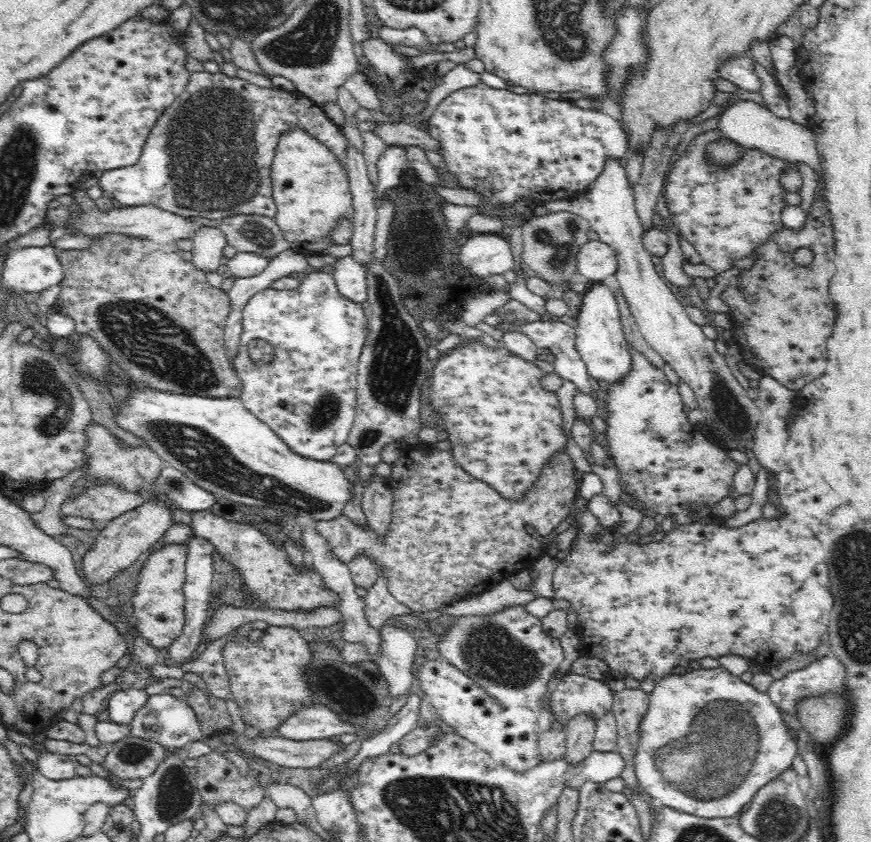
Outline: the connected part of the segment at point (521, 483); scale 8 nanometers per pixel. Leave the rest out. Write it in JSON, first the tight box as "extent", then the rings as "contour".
{"extent":[424,342,568,500],"contour":[[[472,342],[450,356],[444,356],[432,370],[430,388],[424,392],[428,404],[440,410],[448,442],[452,444],[454,462],[468,474],[508,500],[522,499],[552,460],[564,451],[568,443],[568,418],[564,418],[556,393],[542,387],[544,372],[508,350],[492,350]]]}

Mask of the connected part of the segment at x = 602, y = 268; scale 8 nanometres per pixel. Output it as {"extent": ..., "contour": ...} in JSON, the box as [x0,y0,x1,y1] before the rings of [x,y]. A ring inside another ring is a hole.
{"extent":[576,240,618,284],"contour":[[[589,240],[576,257],[577,270],[592,284],[612,284],[618,270],[616,253],[602,241]]]}

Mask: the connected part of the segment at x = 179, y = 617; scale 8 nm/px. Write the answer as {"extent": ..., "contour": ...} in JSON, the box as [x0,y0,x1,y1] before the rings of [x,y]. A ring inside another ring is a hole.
{"extent":[132,543,190,650],"contour":[[[174,543],[163,545],[153,553],[152,558],[148,558],[148,562],[140,570],[136,591],[132,596],[132,606],[134,608],[134,616],[138,620],[138,627],[136,629],[149,640],[152,646],[160,650],[168,650],[179,639],[185,627],[185,604],[187,600],[185,600],[183,588],[187,583],[186,564],[188,564],[190,553],[186,544]]]}

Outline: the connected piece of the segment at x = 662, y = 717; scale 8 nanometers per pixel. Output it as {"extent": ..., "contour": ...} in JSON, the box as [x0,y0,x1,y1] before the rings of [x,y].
{"extent":[634,667,800,820],"contour":[[[725,667],[689,670],[684,675],[666,675],[658,681],[656,687],[649,695],[650,708],[648,708],[648,713],[643,716],[639,724],[639,743],[634,769],[639,785],[656,805],[674,808],[680,812],[706,819],[732,818],[739,820],[744,813],[744,809],[752,803],[761,789],[780,778],[786,771],[794,770],[794,760],[800,754],[798,752],[798,738],[796,733],[782,719],[782,711],[776,707],[776,704],[774,704],[774,701],[767,693],[758,691],[753,685],[730,673]]]}

